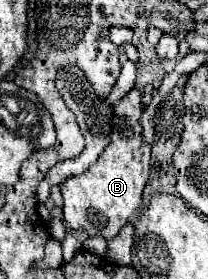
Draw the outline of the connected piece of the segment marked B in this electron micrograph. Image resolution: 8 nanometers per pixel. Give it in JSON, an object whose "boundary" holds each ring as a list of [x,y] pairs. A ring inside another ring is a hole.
{"boundary":[[[131,90],[127,92],[115,106],[113,116],[113,132],[111,144],[105,148],[105,154],[79,176],[71,176],[61,184],[63,192],[63,218],[65,224],[81,234],[83,238],[101,236],[105,240],[113,240],[117,232],[139,212],[143,202],[143,188],[149,180],[149,156],[151,146],[143,140],[143,128],[139,124],[141,118],[141,92]],[[97,170],[97,174],[95,174]],[[105,218],[117,218],[117,228],[105,228]]]}

